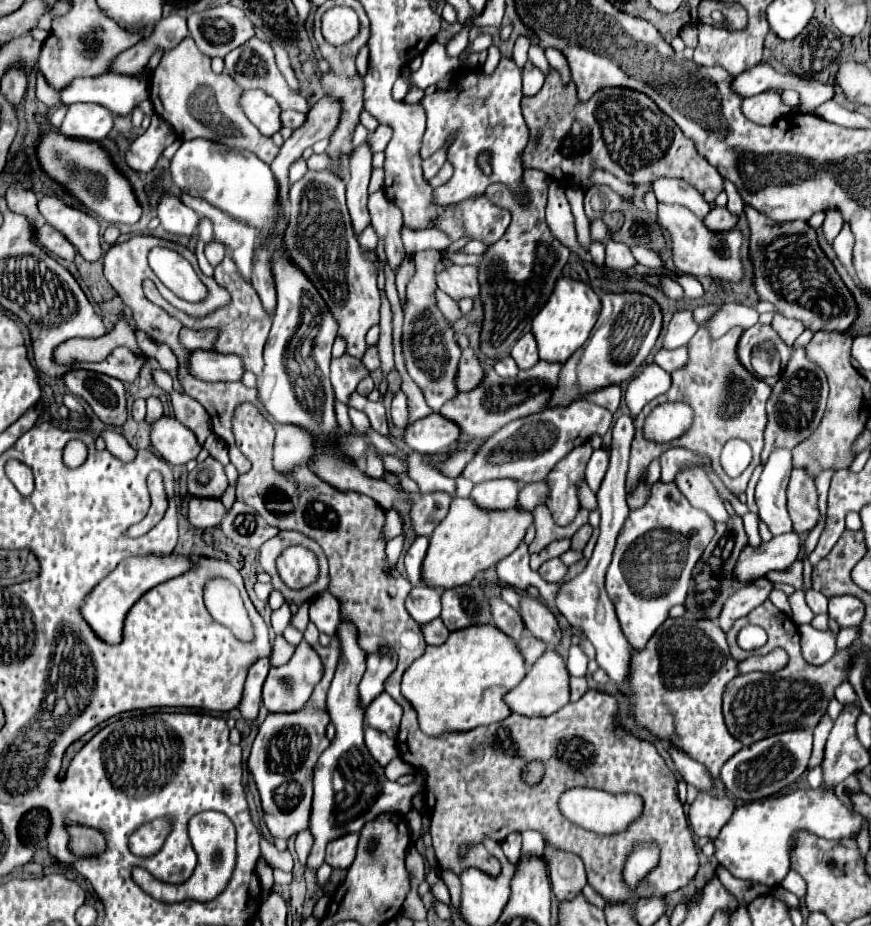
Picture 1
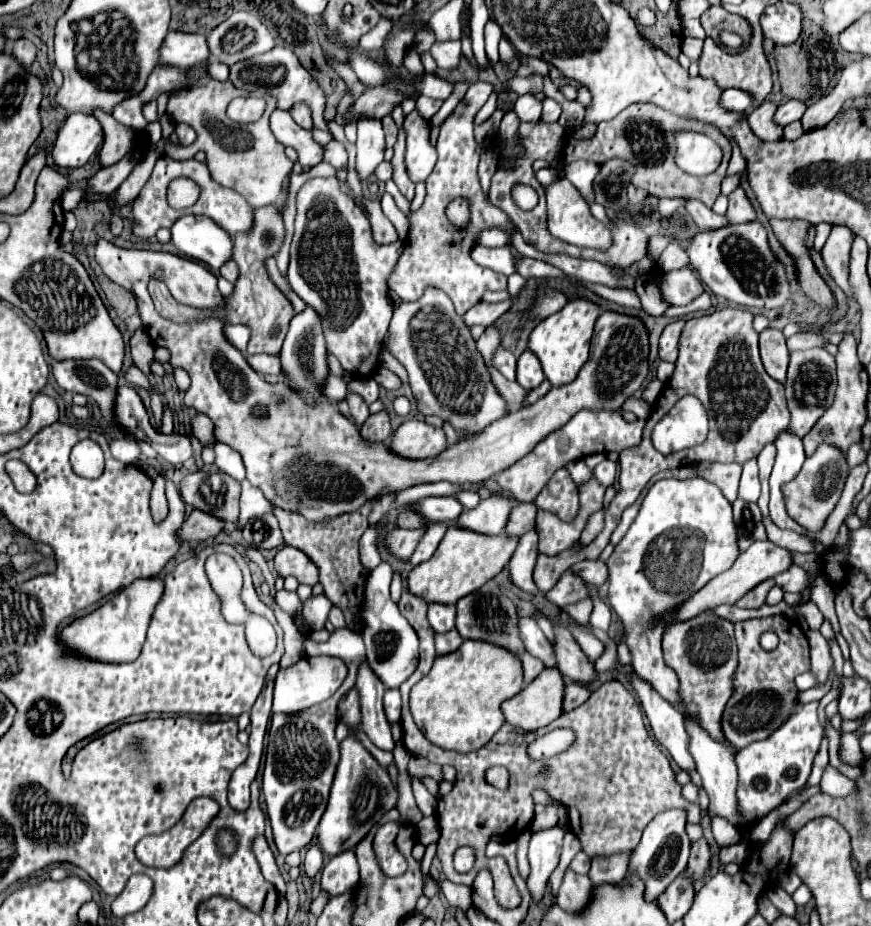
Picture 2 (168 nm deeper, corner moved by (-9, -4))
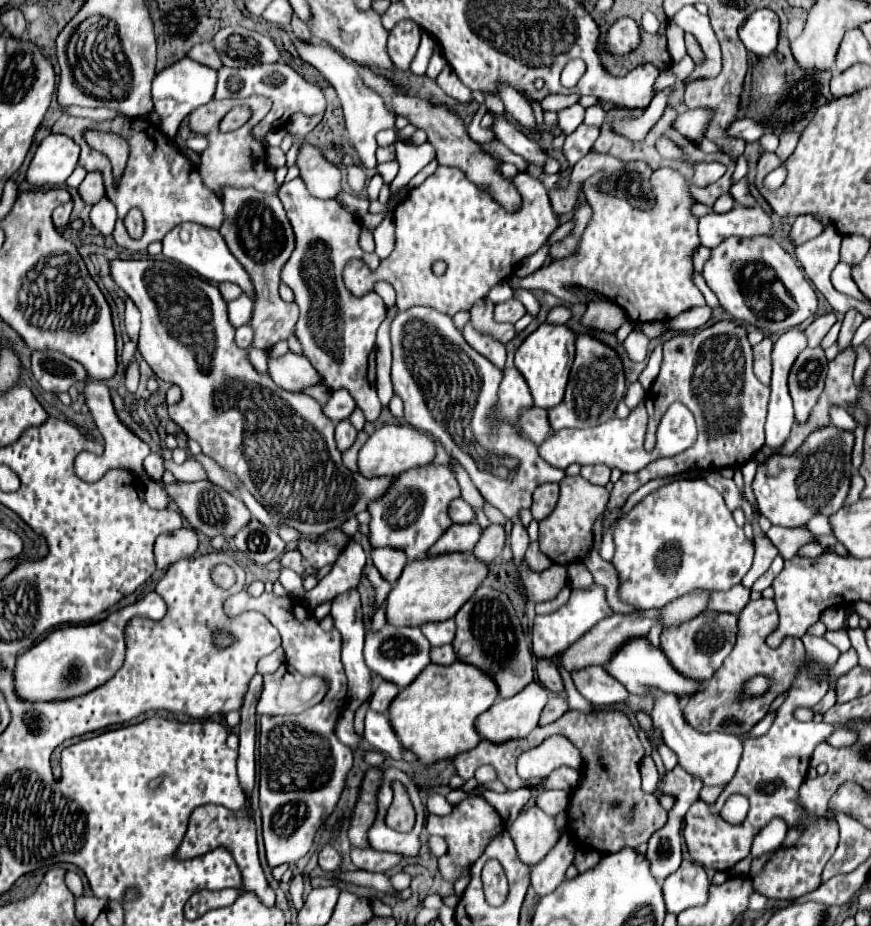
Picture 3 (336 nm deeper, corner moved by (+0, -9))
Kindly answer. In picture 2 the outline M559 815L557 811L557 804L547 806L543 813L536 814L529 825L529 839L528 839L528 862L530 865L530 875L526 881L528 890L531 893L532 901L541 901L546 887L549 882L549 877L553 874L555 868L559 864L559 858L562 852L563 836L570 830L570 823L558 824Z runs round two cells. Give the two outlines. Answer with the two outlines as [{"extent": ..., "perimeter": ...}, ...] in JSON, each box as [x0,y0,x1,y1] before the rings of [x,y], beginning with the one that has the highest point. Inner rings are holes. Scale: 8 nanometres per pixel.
[{"extent":[529,804,559,831],"perimeter":[[[551,804],[551,806],[547,806],[545,808],[543,813],[534,813],[529,829],[533,829],[533,831],[545,830],[547,828],[551,828],[552,826],[556,826],[558,824],[557,821],[559,821],[557,804]]]},{"extent":[526,823,570,901],"perimeter":[[[570,823],[557,824],[545,830],[529,829],[528,862],[530,875],[526,881],[532,901],[541,901],[549,877],[559,864],[563,836],[570,830]]]}]

